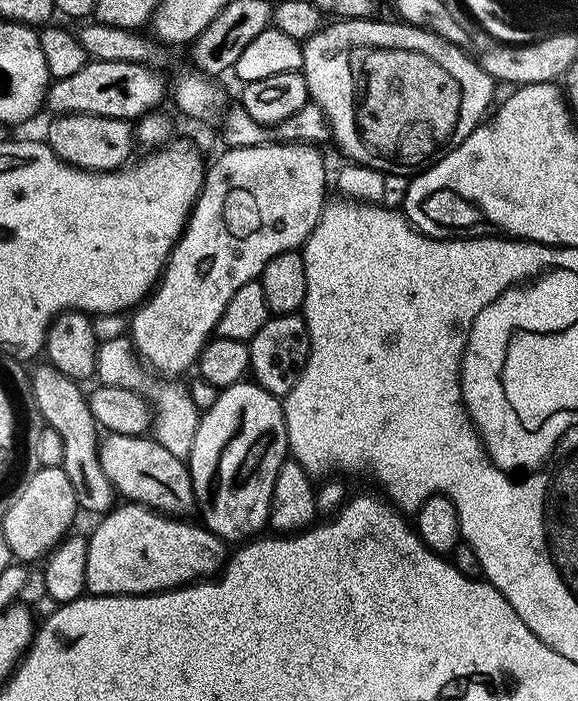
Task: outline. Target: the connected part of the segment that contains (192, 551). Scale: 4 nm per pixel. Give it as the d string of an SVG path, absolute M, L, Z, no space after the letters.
M131 502L113 507L87 537L85 589L94 596L151 596L153 592L170 592L201 580L215 577L228 562L229 545L205 528L203 523L191 524L191 519L165 516L153 508L144 508Z

